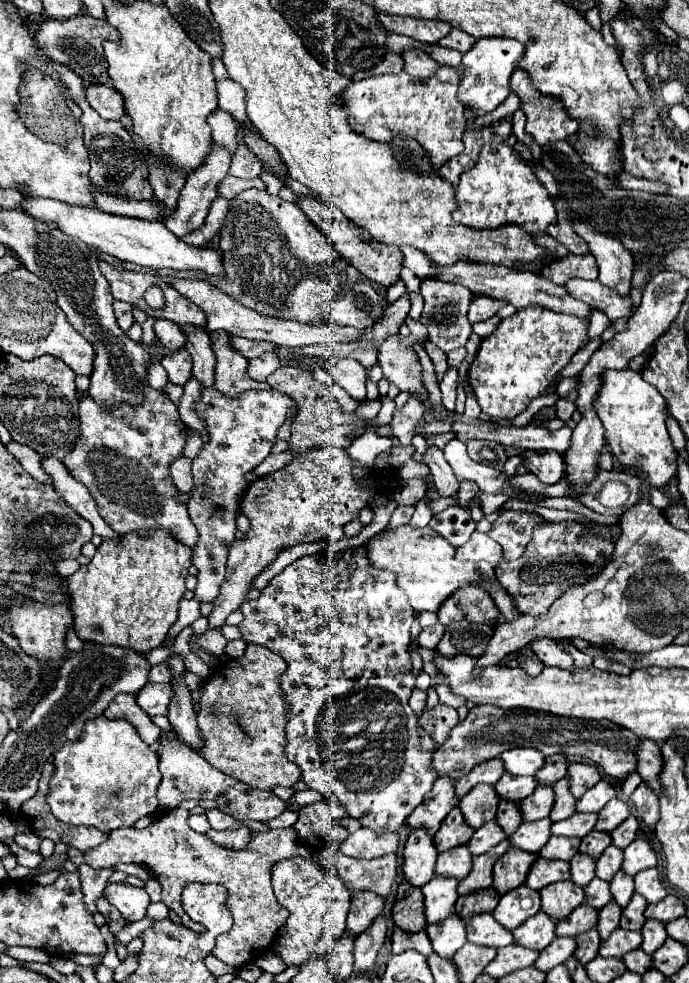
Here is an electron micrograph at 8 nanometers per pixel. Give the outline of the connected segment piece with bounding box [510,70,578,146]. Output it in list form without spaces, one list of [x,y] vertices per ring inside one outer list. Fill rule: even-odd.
[[[514,70],[510,90],[518,94],[520,110],[526,114],[526,132],[534,138],[534,142],[538,142],[538,146],[552,140],[568,140],[576,132],[578,122],[566,114],[556,98],[536,92],[528,74],[522,74],[522,70]]]

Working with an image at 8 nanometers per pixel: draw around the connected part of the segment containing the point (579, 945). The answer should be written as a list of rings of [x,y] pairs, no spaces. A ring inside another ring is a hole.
[[[588,930],[588,932],[584,932],[584,934],[578,934],[574,956],[578,958],[578,962],[588,964],[590,960],[596,958],[598,948],[600,948],[600,936],[598,936],[598,930]]]

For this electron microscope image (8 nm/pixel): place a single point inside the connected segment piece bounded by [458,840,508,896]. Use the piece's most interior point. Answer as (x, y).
(480, 877)

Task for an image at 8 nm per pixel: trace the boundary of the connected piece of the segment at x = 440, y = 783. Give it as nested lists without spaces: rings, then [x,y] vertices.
[[[438,778],[434,782],[434,790],[430,790],[414,814],[406,818],[406,826],[412,830],[422,826],[428,834],[434,834],[454,806],[458,806],[458,800],[454,798],[454,780]]]

